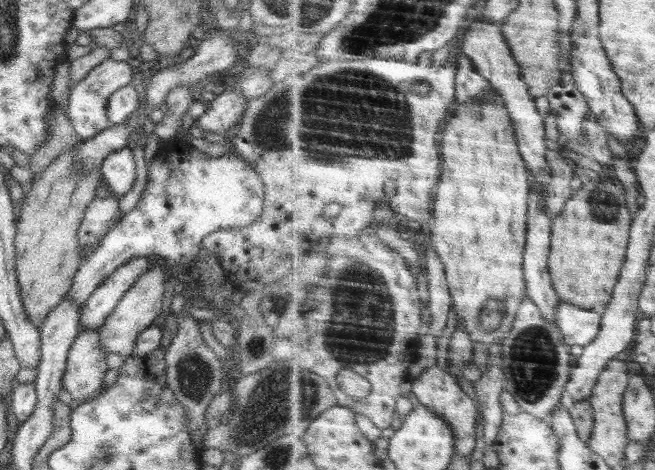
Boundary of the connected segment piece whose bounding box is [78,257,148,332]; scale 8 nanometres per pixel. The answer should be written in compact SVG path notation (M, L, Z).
M136 257L127 263L116 267L103 284L90 294L81 308L80 332L84 330L99 330L120 303L127 290L137 281L137 278L148 268L147 257Z

